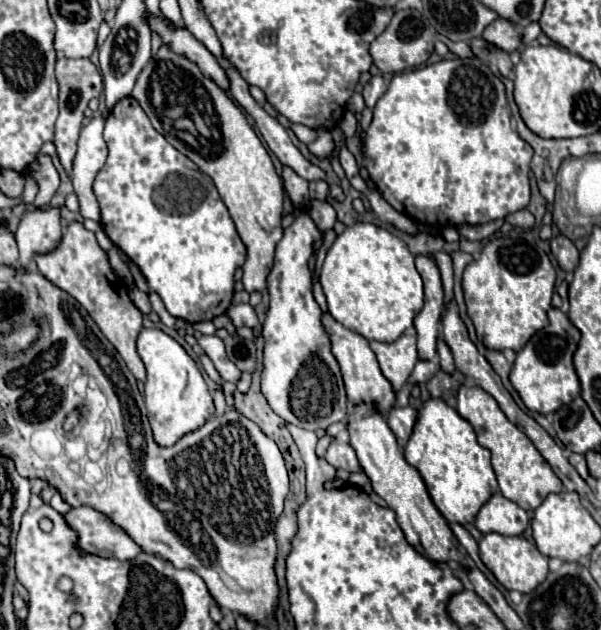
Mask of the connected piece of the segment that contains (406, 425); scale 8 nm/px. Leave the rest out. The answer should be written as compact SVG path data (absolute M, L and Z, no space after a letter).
M405 406L405 408L393 408L389 412L389 428L393 430L393 434L397 436L397 442L399 446L403 448L409 440L409 436L413 434L413 424L417 422L417 410L411 408L411 406Z

